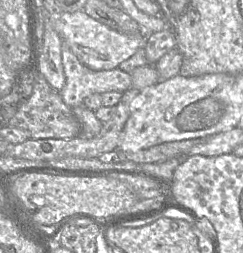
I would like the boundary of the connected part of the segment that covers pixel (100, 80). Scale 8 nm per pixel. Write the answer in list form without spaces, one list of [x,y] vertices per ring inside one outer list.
[[[63,42],[62,64],[66,81],[60,95],[70,108],[82,104],[91,94],[110,91],[123,93],[132,87],[132,77],[129,73],[118,67],[103,71],[92,70],[83,65]]]

